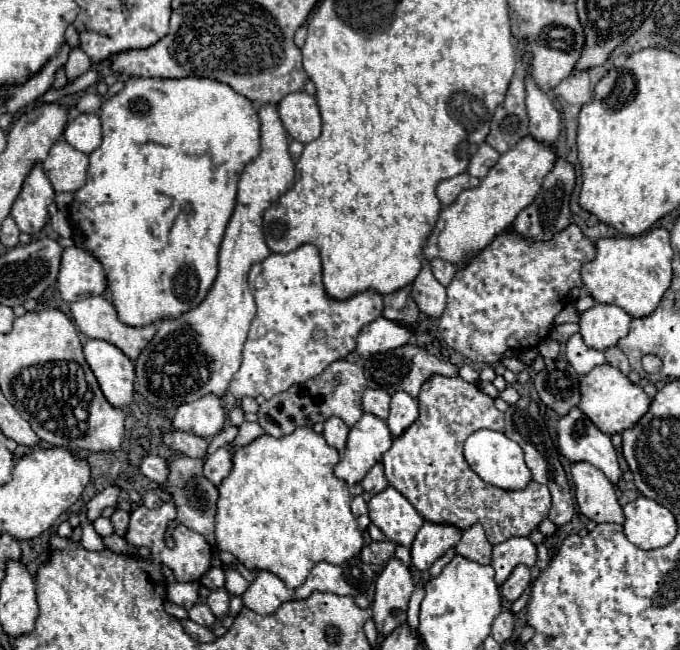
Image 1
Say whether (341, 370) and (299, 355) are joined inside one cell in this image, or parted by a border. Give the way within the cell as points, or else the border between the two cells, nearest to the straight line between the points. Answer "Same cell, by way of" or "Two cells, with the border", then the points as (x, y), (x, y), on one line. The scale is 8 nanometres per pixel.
Two cells, with the border (284, 392), (292, 385), (302, 384), (304, 381), (317, 377), (320, 373), (324, 372), (324, 369), (330, 363), (338, 359), (345, 359)

